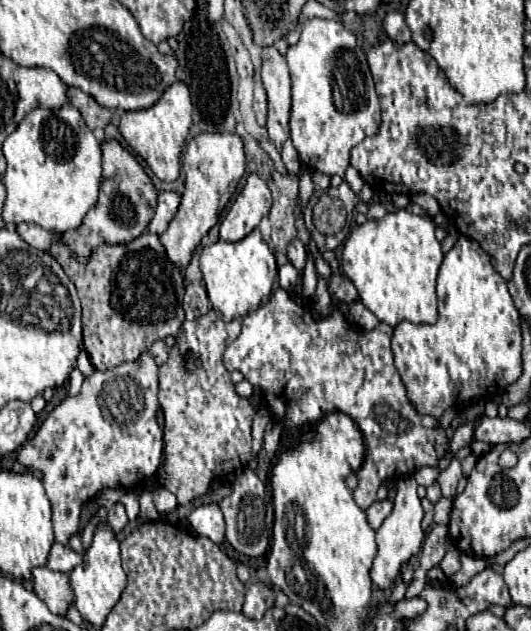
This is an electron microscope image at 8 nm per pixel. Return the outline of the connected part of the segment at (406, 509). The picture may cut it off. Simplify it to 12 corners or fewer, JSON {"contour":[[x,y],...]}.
{"contour":[[413,477],[397,481],[377,529],[373,587],[389,589],[421,551],[423,507]]}

